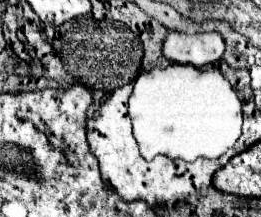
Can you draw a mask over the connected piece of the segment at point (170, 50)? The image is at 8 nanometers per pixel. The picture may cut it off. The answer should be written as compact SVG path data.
M167 31L163 41L163 55L175 63L189 63L195 67L203 67L215 63L223 57L225 43L223 37L215 31L209 33L183 33L183 31Z

